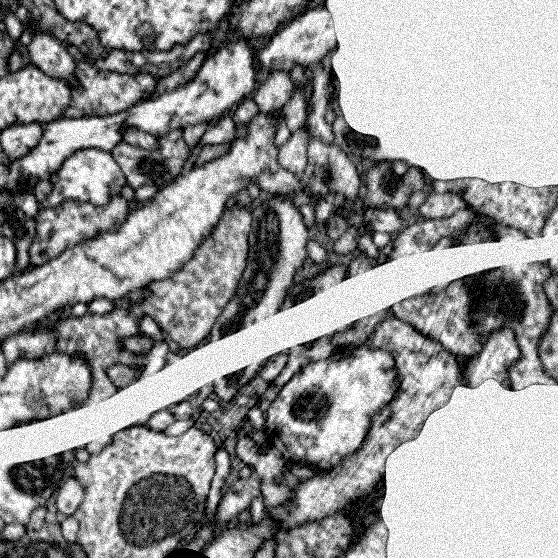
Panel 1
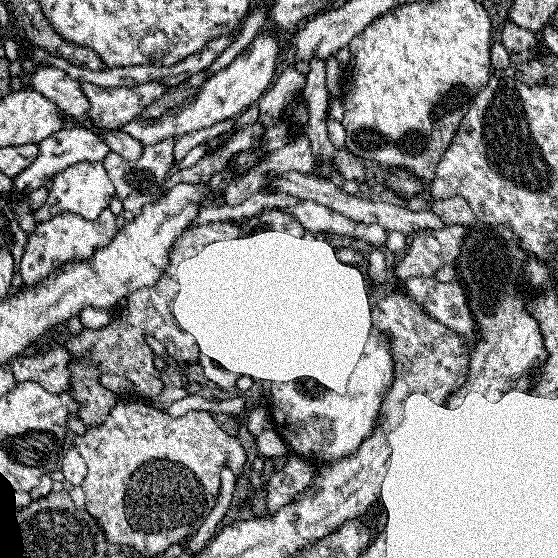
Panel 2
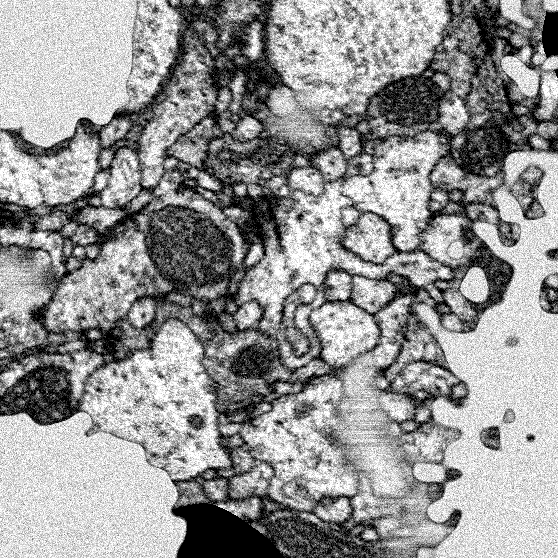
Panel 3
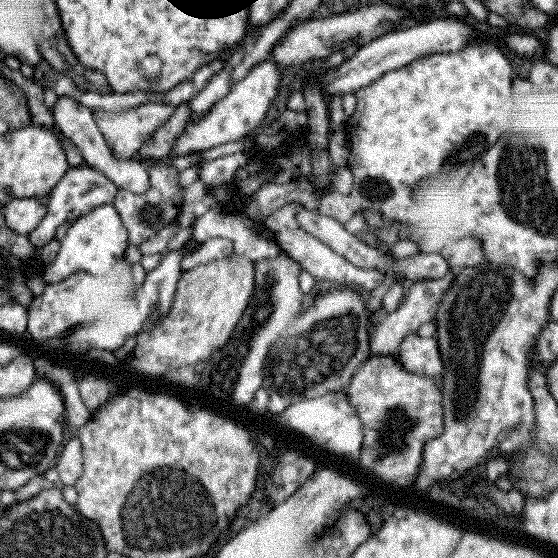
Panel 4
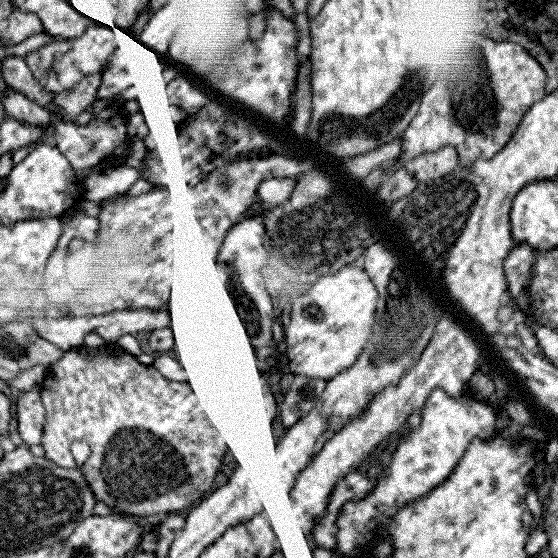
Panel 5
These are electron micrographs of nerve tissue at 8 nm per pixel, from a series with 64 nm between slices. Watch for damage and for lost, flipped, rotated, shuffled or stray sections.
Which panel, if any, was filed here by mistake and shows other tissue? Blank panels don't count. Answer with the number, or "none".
3

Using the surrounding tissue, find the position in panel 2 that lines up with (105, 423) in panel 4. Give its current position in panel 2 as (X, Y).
(99, 425)

